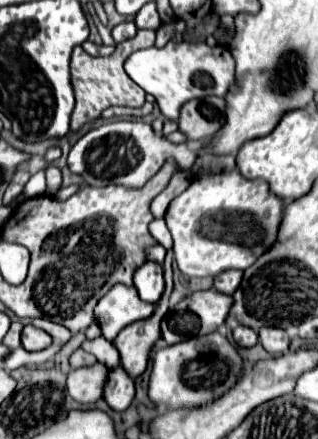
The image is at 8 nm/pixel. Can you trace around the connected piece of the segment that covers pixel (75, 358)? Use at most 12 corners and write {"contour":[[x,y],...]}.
{"contour":[[81,348],[71,354],[71,368],[93,366],[91,354],[85,354]]}

